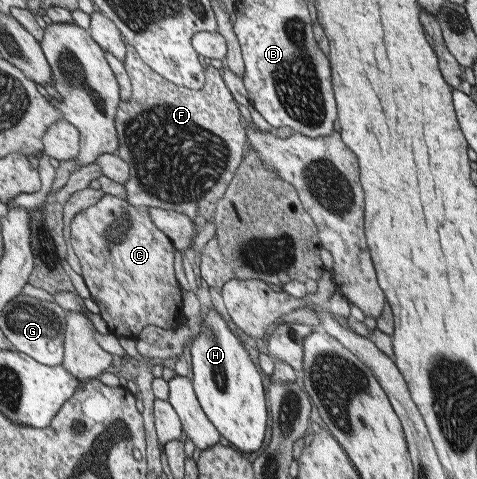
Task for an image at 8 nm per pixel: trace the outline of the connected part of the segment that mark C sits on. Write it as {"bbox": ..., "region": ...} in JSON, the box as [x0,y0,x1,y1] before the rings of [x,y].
{"bbox":[70,196,182,340],"region":[[[105,196],[94,206],[85,209],[73,219],[70,245],[82,263],[82,278],[89,288],[91,299],[107,322],[110,335],[138,340],[144,329],[155,326],[176,329],[182,325],[182,289],[174,271],[175,244],[153,221],[148,210],[136,208],[127,199]]]}

